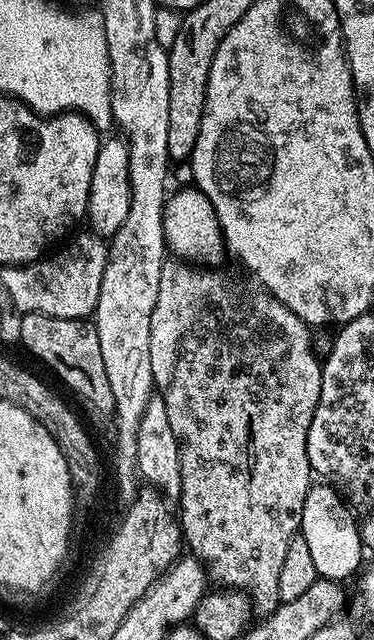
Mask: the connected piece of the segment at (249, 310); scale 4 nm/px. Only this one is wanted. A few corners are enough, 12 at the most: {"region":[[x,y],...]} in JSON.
{"region":[[166,259],[150,348],[185,547],[259,613],[322,360],[265,288]]}

